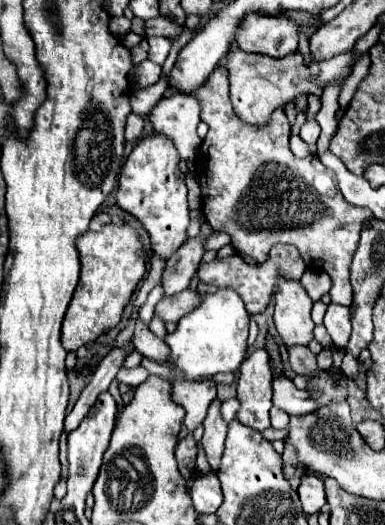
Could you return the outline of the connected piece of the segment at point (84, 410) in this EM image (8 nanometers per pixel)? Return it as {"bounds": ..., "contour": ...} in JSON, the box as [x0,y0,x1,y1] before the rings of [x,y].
{"bounds":[64,346,126,433],"contour":[[[120,346],[116,347],[116,349],[112,349],[112,351],[102,359],[102,363],[98,365],[98,369],[96,369],[92,381],[88,383],[88,387],[82,391],[78,403],[74,405],[72,413],[66,415],[66,421],[64,421],[64,431],[66,431],[66,433],[70,433],[70,429],[76,429],[76,425],[80,425],[82,417],[88,415],[88,411],[90,411],[90,407],[94,405],[96,397],[98,397],[102,391],[108,391],[110,383],[114,381],[116,373],[120,371],[120,367],[122,367],[126,356],[126,349]]]}

